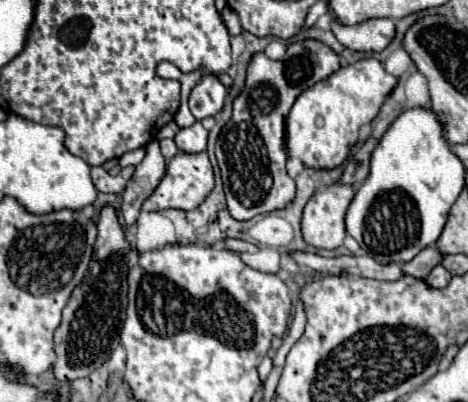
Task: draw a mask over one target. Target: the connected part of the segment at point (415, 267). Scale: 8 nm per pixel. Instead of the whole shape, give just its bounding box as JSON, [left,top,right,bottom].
[401,245,443,279]

